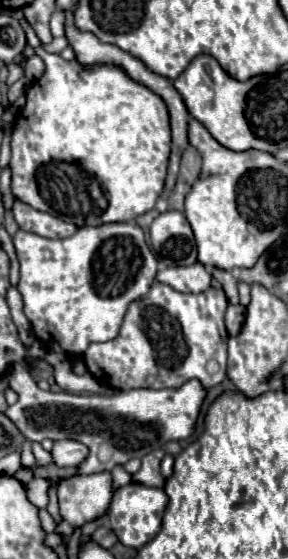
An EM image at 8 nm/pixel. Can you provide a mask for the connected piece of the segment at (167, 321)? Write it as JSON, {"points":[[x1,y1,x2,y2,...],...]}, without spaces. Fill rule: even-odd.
{"points":[[154,282,150,292,134,300,124,316,120,334,104,344,90,344,84,352,84,364,88,372,104,386,114,390,132,388,168,388,180,386,190,378,198,378,206,388,220,384,226,378,226,340,224,312,228,308,226,294,216,288,208,288,200,294,182,294,162,282]]}

